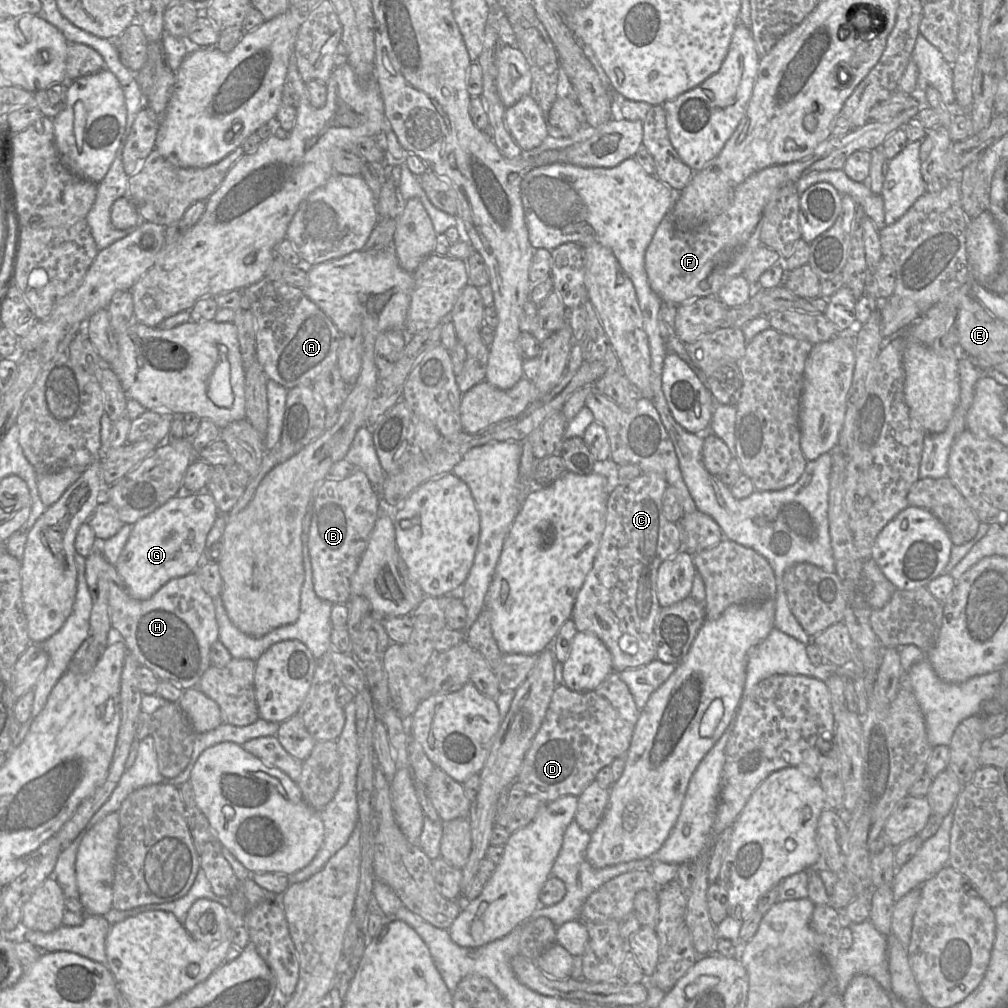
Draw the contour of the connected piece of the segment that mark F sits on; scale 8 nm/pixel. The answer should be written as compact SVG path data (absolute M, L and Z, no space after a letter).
M902 112L890 121L868 121L844 136L831 136L806 158L759 170L733 189L729 207L723 213L690 231L677 232L671 213L666 214L645 252L645 270L651 289L663 303L674 305L695 298L717 296L728 281L742 275L752 254L762 245L760 233L763 212L776 191L786 184L796 183L802 176L813 171L843 169L852 153L857 150L873 150L904 125Z

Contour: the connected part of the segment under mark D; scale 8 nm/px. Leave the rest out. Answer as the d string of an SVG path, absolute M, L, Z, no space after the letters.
M617 671L594 690L576 692L563 683L555 687L542 724L525 753L517 780L527 794L552 802L564 795L578 797L599 770L629 749L640 710Z

